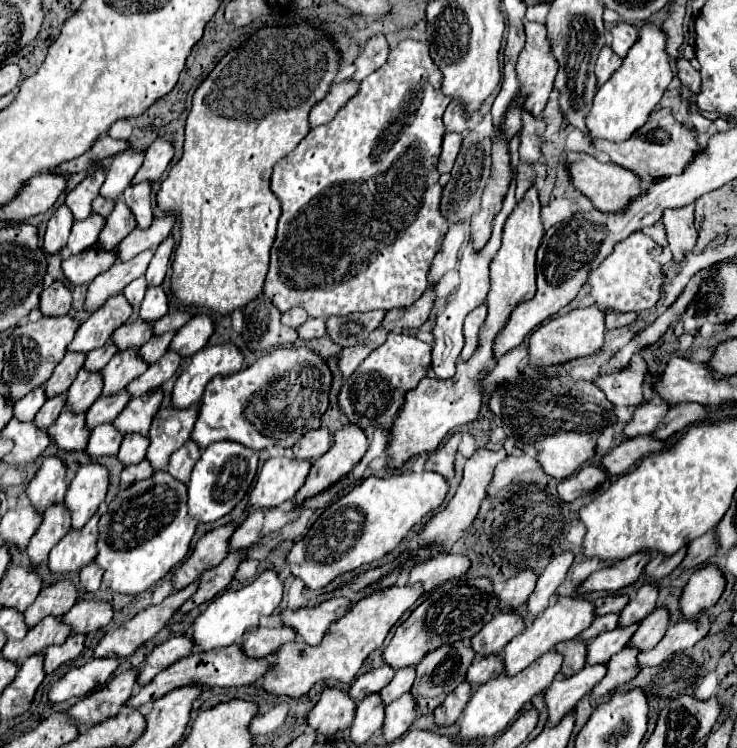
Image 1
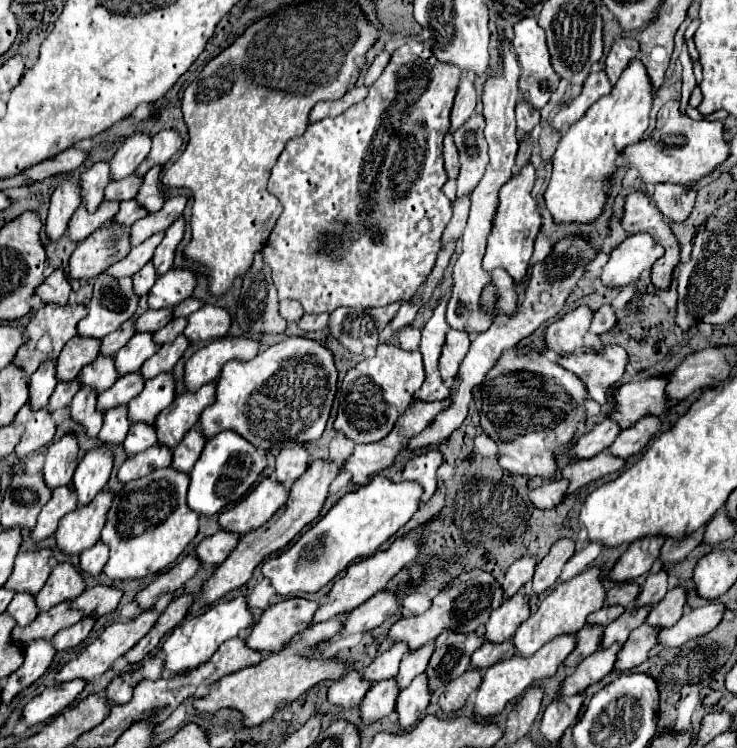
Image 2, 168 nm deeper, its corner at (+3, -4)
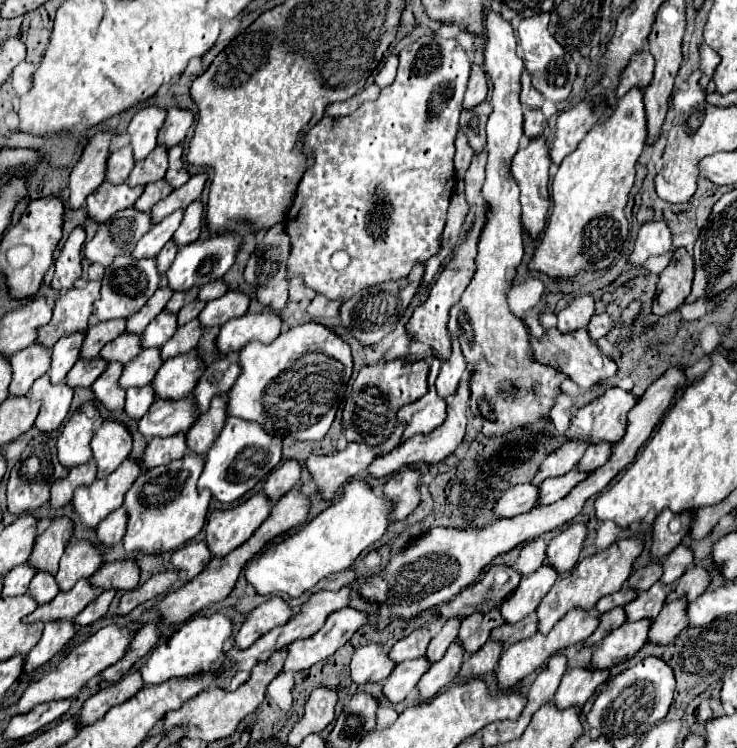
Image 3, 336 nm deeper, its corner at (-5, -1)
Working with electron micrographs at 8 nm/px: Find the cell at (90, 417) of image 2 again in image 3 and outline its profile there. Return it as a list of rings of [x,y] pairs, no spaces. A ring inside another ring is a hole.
[[[110,363],[108,369],[94,381],[92,391],[96,399],[112,413],[112,411],[122,411],[124,409],[124,391],[118,387],[118,379],[122,375],[122,365],[120,363]]]

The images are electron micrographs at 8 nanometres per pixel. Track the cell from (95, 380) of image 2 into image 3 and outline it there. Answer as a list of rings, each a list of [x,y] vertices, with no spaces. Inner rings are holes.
[[[122,333],[118,339],[110,341],[102,351],[100,357],[108,363],[118,361],[124,367],[130,363],[130,359],[134,359],[140,353],[140,335],[130,335],[130,333]]]

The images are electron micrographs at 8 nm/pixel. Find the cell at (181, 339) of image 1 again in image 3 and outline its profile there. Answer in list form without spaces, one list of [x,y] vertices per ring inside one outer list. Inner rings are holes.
[[[228,291],[226,295],[206,303],[202,313],[198,315],[198,321],[202,327],[222,327],[234,317],[242,317],[248,309],[248,297],[240,291]]]

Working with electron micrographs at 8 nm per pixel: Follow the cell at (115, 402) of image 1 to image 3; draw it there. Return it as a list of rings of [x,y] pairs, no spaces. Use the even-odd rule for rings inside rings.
[[[142,349],[138,353],[138,357],[130,363],[130,367],[124,369],[124,373],[120,377],[120,387],[130,389],[130,387],[148,385],[162,365],[162,359],[160,359],[158,351],[160,349]]]

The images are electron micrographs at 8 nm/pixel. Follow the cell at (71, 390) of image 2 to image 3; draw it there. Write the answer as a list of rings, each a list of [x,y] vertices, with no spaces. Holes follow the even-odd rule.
[[[100,357],[90,359],[90,361],[78,359],[76,365],[66,375],[66,385],[72,387],[72,389],[76,389],[76,387],[90,387],[102,375],[106,365],[108,363],[104,359],[100,359]]]

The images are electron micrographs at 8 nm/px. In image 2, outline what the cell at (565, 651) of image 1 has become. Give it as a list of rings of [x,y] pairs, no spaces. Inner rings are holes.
[[[586,624],[582,630],[578,630],[578,634],[576,634],[578,644],[564,660],[564,666],[576,668],[586,656],[596,652],[600,648],[600,642],[602,642],[602,630],[604,630],[604,626],[590,626],[590,624]]]

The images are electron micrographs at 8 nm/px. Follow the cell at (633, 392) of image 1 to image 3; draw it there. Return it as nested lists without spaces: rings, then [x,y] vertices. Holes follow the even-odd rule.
[[[550,329],[542,335],[540,341],[534,341],[530,339],[532,343],[532,351],[534,351],[534,357],[544,363],[544,365],[550,365],[562,373],[566,373],[572,381],[576,381],[582,389],[596,389],[602,381],[606,379],[612,379],[618,375],[618,365],[608,357],[604,355],[596,341],[588,335],[586,329],[582,331],[576,331],[574,335],[564,335],[560,333],[558,329]]]

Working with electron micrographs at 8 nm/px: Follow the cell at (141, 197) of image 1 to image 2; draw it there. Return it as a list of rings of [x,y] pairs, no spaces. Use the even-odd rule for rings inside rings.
[[[154,166],[148,170],[148,174],[144,176],[144,182],[142,182],[142,188],[136,196],[136,200],[148,210],[148,212],[156,212],[162,208],[164,200],[166,200],[166,194],[162,190],[162,184],[160,184],[160,172],[162,172],[162,166]]]

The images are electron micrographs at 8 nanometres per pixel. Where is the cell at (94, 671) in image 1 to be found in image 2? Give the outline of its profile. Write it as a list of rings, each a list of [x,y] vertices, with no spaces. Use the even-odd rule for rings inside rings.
[[[72,680],[54,688],[46,688],[40,696],[36,696],[24,706],[22,720],[28,726],[32,726],[58,716],[62,710],[66,710],[74,702],[74,698],[84,690],[84,686],[86,686],[84,680]]]

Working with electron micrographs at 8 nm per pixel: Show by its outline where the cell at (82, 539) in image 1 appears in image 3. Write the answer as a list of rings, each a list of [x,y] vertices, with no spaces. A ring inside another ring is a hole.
[[[124,461],[112,475],[106,479],[94,479],[90,487],[74,491],[74,511],[88,529],[96,529],[106,515],[122,507],[124,493],[132,487],[134,479],[140,475],[140,465],[134,461]]]

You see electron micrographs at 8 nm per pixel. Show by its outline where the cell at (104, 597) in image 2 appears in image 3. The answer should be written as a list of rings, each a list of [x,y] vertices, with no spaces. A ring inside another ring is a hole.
[[[134,561],[106,563],[98,569],[98,573],[90,577],[90,585],[102,591],[108,591],[108,589],[130,591],[138,585],[138,565]]]

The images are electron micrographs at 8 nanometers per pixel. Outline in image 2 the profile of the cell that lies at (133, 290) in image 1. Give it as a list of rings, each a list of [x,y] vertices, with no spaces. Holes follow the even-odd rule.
[[[152,260],[142,270],[138,270],[138,274],[134,274],[132,280],[134,280],[134,292],[140,298],[146,296],[150,292],[150,288],[154,286],[154,282],[156,282],[156,268],[154,268]]]

